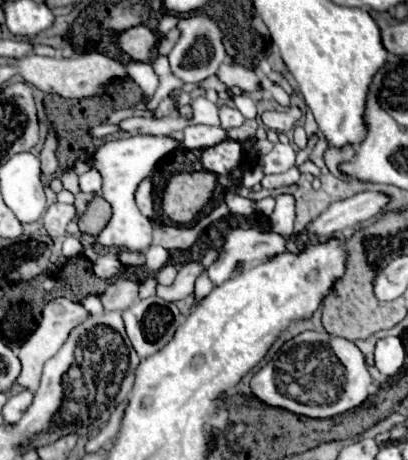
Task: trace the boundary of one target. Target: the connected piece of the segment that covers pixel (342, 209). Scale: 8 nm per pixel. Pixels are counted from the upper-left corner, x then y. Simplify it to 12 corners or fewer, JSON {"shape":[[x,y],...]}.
{"shape":[[359,192],[333,202],[307,232],[329,236],[375,218],[385,192]]}

